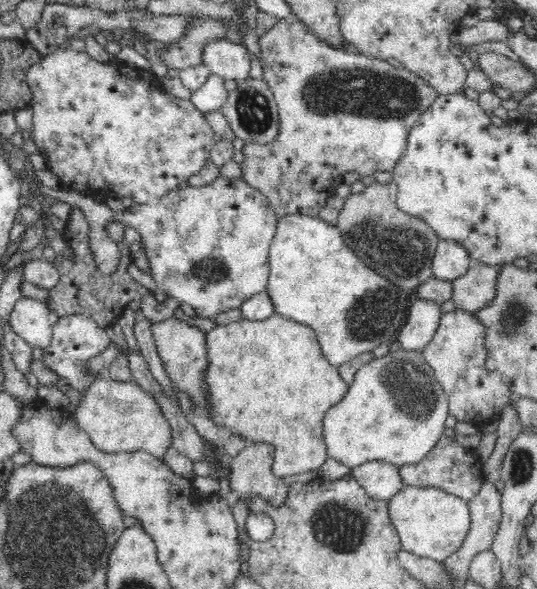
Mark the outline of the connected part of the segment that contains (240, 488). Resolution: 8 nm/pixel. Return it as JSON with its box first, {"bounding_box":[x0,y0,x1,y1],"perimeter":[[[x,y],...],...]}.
{"bounding_box":[229,444,288,506],"perimeter":[[[253,444],[246,446],[236,455],[230,457],[229,482],[232,490],[230,500],[242,502],[251,499],[254,495],[270,505],[280,506],[284,504],[288,496],[288,485],[283,477],[272,473],[273,446],[269,444]]]}

